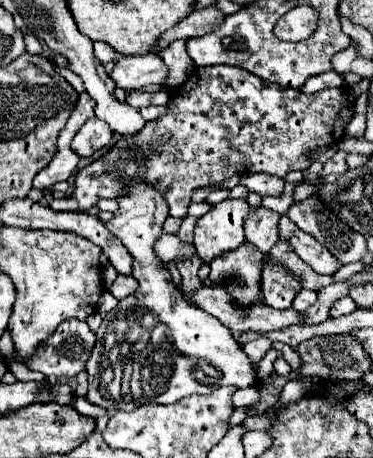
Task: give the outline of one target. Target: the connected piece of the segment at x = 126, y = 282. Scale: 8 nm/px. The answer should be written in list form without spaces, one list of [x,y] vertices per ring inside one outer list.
[[[118,276],[118,278],[114,280],[114,284],[110,286],[110,294],[112,294],[116,300],[122,300],[122,298],[134,294],[134,288],[136,288],[136,286],[138,286],[138,282],[136,282],[132,276],[130,276],[130,278]]]

